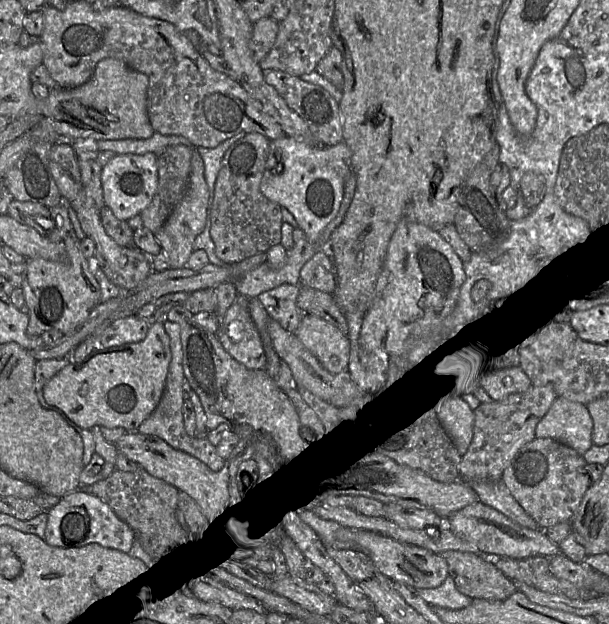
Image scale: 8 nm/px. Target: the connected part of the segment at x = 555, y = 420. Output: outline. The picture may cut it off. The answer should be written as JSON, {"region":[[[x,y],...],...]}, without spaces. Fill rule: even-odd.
{"region":[[[557,397],[536,426],[536,438],[552,438],[583,455],[592,445],[593,421],[587,406]]]}

